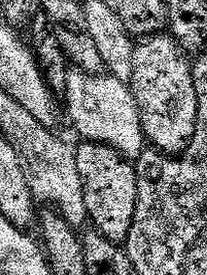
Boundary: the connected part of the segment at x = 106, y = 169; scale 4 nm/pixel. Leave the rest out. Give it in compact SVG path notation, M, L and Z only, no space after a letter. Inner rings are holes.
M84 141L76 147L80 172L84 178L84 194L88 200L91 218L104 226L108 235L124 235L133 230L136 210L140 204L142 179L136 176L136 167L124 151L109 143Z

